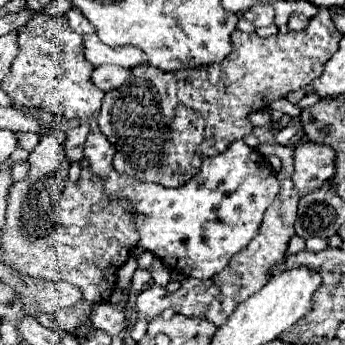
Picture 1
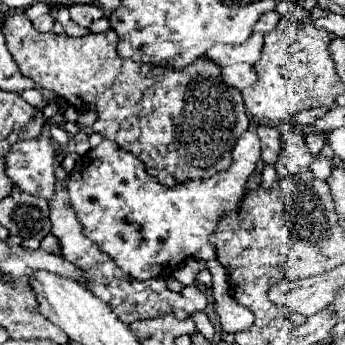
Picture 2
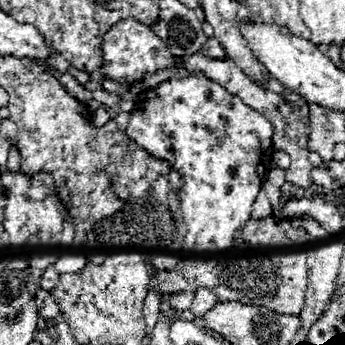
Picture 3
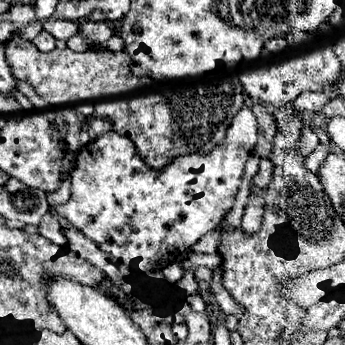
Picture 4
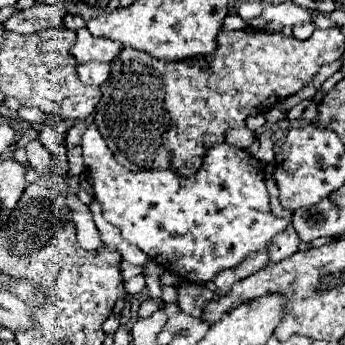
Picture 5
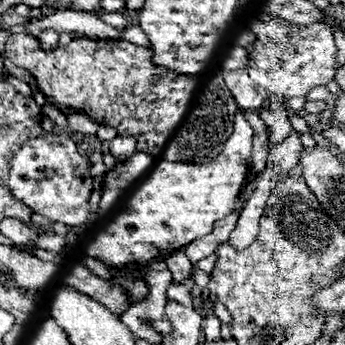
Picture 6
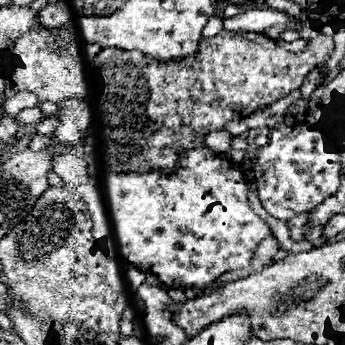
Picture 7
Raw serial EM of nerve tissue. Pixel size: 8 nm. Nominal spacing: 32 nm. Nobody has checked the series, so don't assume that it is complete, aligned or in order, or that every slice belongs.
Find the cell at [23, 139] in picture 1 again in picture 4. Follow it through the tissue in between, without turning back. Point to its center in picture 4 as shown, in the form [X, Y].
[309, 142]

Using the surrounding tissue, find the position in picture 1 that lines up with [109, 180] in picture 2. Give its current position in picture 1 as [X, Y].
[235, 180]

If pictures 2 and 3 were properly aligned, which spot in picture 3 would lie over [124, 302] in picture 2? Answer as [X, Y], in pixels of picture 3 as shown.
[287, 102]

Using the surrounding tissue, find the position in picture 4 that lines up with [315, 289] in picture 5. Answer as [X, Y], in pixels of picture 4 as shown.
[26, 279]

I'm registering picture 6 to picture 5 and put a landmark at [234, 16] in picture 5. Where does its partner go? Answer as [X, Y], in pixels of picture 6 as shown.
[129, 29]

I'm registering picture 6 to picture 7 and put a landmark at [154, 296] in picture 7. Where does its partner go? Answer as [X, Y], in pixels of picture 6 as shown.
[156, 279]

